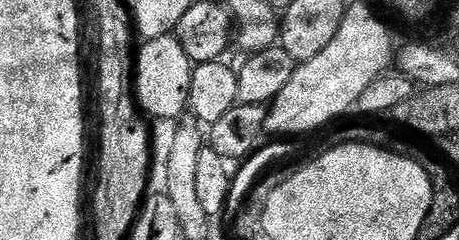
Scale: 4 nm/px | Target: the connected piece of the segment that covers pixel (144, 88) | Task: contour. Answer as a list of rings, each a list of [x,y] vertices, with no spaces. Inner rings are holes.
[[[173,35],[145,41],[142,46],[135,57],[135,96],[138,106],[150,118],[153,116],[161,121],[176,122],[176,117],[181,112],[184,114],[189,107],[194,62],[190,61],[187,51],[183,51]]]

